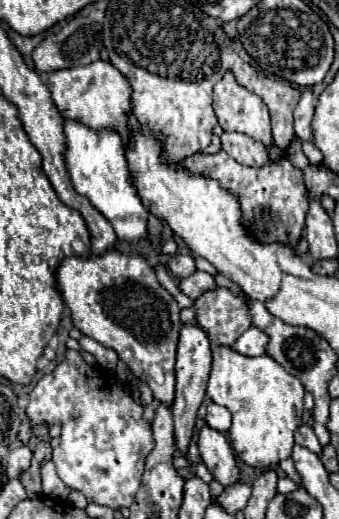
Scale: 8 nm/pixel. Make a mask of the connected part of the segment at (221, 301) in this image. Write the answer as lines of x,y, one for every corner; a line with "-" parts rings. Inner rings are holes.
215,288
205,292
195,300
195,308
197,308
197,324
201,324
207,330
213,346
231,346
251,326
245,296
237,296
227,288

